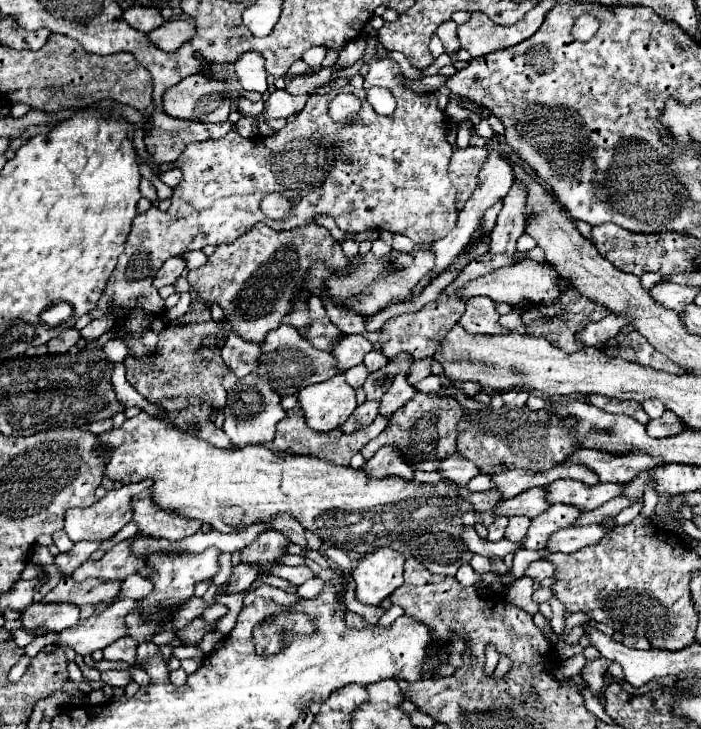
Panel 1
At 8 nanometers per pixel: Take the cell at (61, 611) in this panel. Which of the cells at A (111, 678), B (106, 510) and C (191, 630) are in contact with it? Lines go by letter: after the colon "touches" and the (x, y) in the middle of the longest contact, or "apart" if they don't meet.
A: apart
B: apart
C: apart

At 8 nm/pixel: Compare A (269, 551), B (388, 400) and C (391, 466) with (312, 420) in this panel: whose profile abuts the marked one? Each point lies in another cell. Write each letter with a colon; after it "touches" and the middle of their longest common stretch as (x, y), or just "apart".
A: apart
B: apart
C: apart

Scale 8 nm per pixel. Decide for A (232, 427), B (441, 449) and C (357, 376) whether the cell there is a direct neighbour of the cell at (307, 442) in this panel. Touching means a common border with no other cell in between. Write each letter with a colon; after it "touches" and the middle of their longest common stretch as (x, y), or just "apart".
A: touches (276, 428)
B: touches (377, 435)
C: apart

